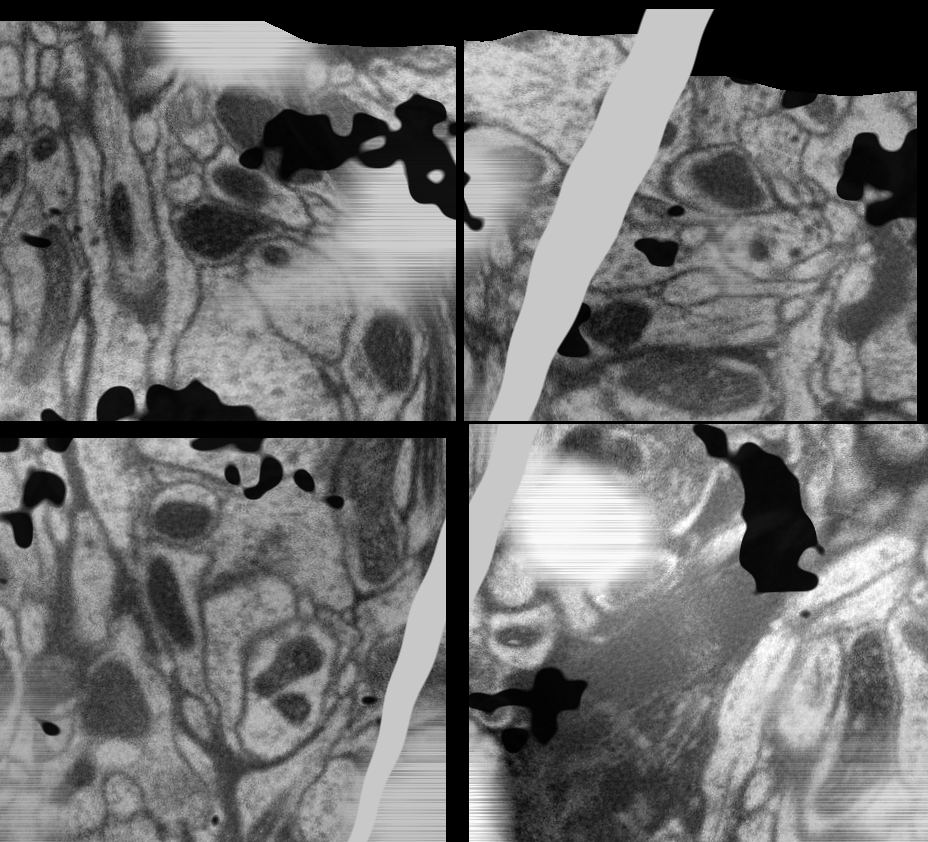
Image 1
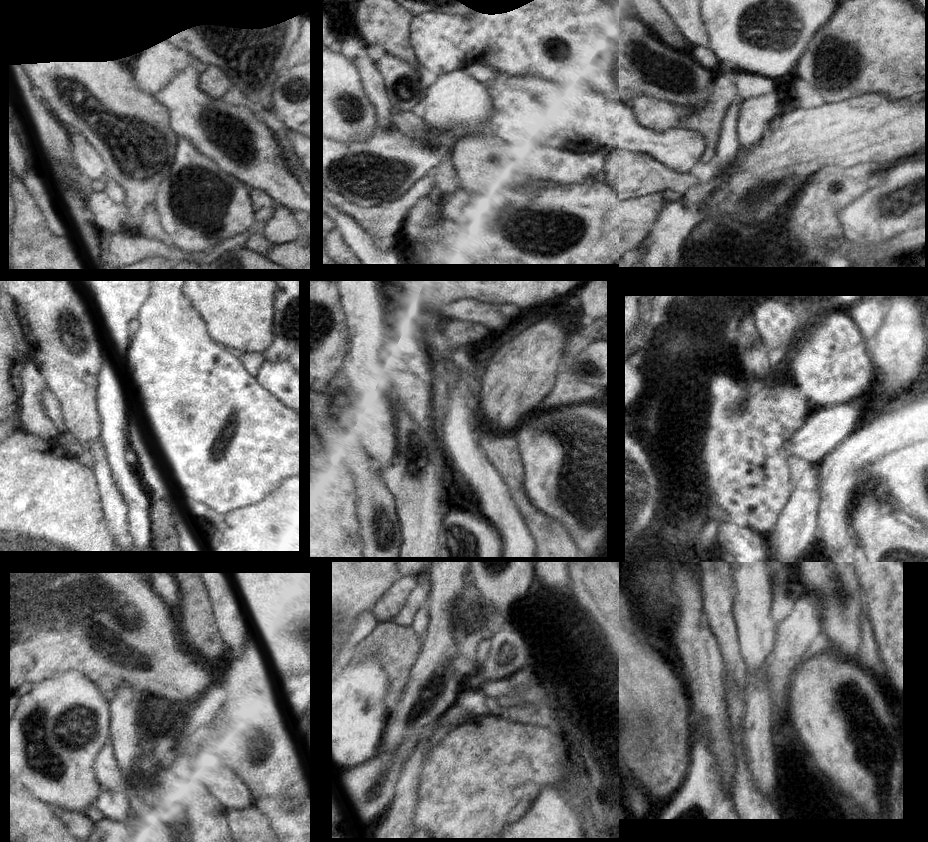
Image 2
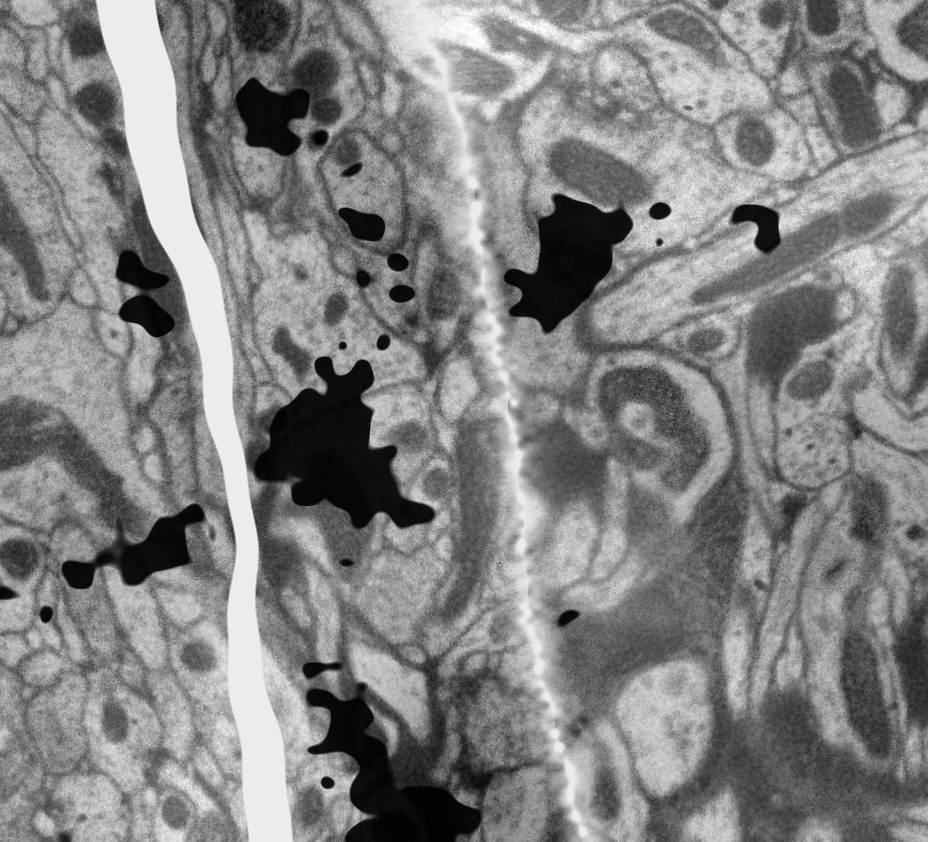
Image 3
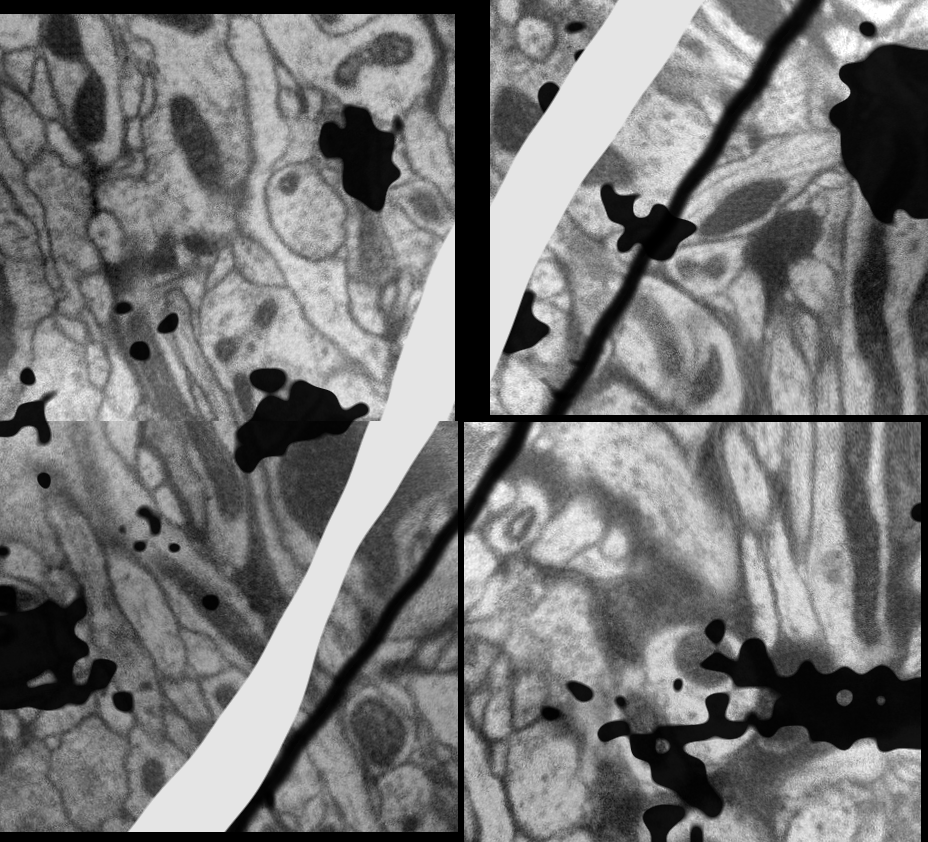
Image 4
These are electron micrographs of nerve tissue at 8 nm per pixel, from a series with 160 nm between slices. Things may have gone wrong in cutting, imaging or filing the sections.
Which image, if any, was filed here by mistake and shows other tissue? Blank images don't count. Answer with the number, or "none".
none

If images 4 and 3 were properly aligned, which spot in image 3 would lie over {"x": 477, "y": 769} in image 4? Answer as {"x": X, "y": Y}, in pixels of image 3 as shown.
{"x": 457, "y": 791}

